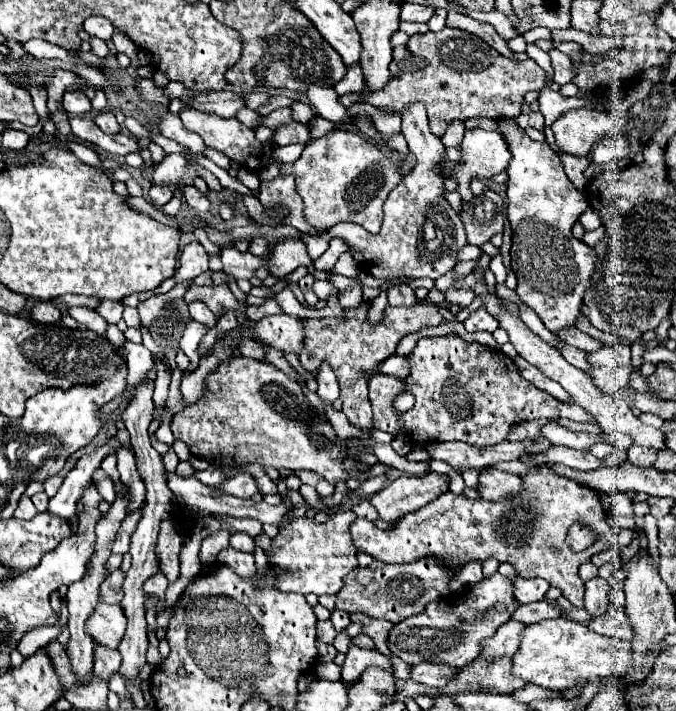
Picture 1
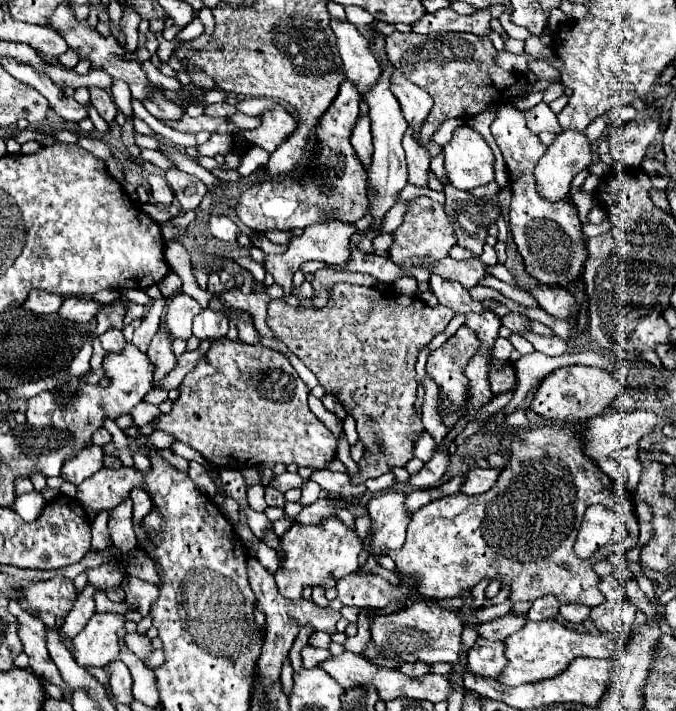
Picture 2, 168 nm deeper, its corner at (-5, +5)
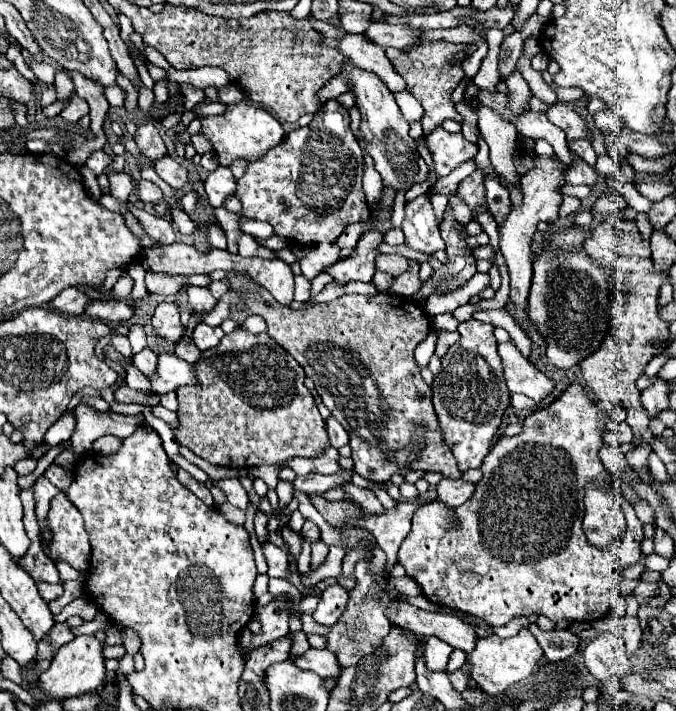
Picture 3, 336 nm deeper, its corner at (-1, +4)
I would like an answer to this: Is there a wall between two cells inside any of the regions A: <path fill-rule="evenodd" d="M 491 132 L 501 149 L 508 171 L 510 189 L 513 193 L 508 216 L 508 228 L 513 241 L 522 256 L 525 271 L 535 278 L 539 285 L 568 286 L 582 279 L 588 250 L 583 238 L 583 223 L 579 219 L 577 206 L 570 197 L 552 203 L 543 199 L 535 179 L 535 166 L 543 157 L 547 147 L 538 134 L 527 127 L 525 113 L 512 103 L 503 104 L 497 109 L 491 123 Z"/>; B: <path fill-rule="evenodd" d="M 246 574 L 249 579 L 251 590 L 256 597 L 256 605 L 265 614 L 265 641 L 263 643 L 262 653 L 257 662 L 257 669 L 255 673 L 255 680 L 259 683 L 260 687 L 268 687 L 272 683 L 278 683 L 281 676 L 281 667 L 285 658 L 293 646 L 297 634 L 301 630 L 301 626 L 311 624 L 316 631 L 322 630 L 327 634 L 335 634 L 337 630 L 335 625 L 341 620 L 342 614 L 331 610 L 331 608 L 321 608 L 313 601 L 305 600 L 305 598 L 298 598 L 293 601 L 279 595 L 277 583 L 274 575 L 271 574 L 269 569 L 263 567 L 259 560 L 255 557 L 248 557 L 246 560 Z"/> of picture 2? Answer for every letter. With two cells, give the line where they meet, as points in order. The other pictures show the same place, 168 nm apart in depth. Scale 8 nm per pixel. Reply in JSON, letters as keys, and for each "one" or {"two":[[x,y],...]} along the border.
{"A":"one","B":"one"}

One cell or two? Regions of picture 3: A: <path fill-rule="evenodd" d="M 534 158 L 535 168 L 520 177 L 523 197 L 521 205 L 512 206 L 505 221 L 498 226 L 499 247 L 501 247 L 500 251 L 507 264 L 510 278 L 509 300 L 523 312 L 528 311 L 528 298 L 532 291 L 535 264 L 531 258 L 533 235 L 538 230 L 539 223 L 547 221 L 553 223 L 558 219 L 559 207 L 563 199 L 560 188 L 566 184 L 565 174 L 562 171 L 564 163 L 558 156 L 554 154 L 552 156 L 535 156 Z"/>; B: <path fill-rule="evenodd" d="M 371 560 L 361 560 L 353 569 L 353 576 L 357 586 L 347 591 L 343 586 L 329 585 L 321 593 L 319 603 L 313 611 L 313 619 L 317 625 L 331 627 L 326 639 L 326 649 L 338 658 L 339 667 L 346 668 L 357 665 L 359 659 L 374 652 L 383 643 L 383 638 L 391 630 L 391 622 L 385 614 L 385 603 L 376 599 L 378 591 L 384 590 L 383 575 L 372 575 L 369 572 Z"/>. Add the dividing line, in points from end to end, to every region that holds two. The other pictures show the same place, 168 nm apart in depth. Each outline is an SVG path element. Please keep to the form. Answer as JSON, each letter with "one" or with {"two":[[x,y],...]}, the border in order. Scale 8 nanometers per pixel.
{"A":"one","B":{"two":[[350,591],[345,607],[338,619],[330,626]]}}

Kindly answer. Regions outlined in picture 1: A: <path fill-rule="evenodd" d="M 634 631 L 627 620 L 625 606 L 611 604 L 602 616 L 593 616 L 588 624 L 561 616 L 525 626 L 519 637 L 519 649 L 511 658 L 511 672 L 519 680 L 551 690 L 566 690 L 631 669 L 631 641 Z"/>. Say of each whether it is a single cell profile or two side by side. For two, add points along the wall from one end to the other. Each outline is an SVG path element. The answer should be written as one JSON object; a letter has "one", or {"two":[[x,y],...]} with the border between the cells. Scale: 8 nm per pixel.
{"A":{"two":[[587,624],[597,634],[621,638],[630,642]]}}

